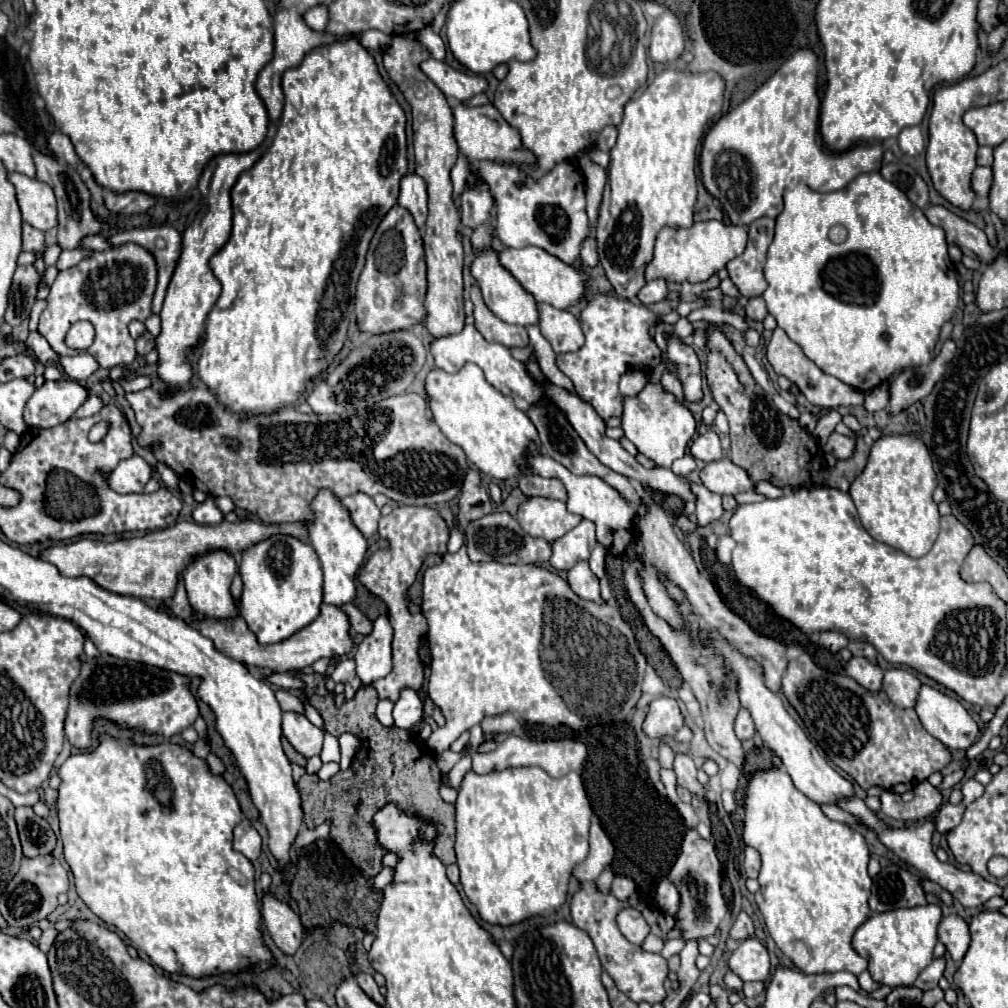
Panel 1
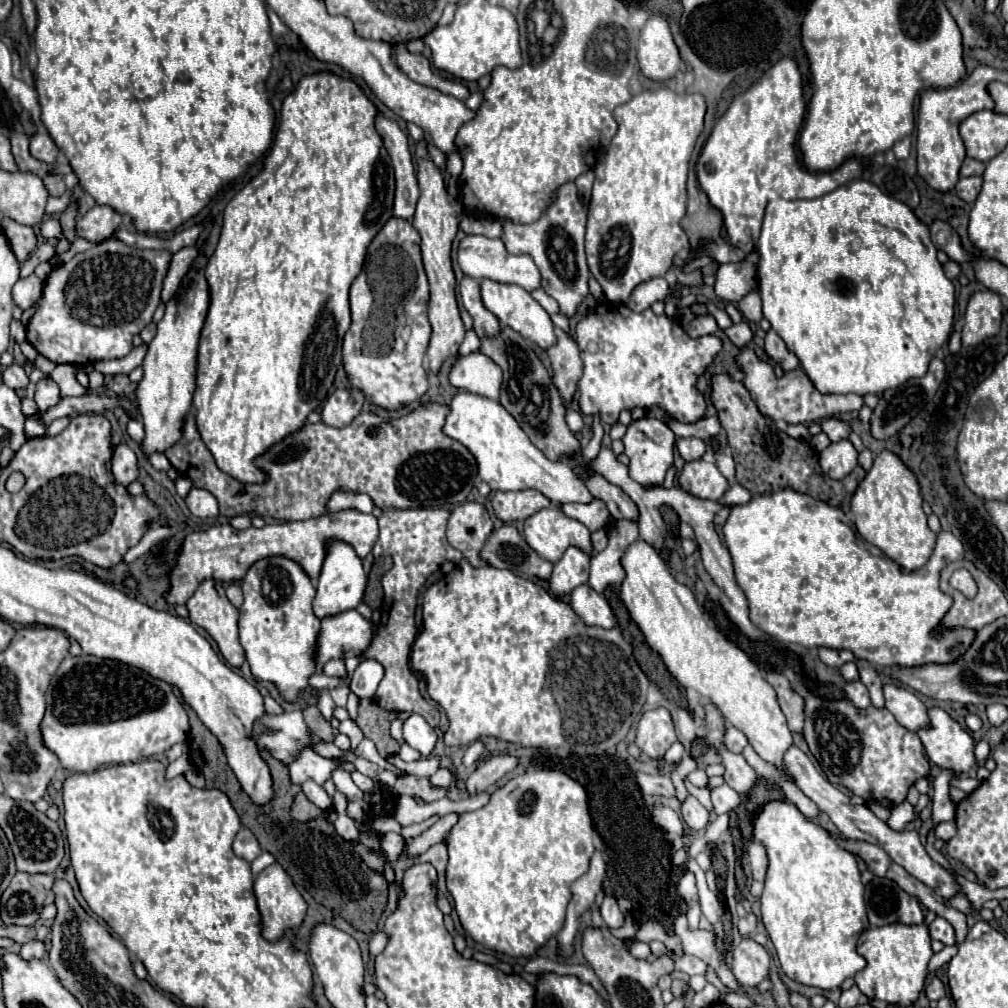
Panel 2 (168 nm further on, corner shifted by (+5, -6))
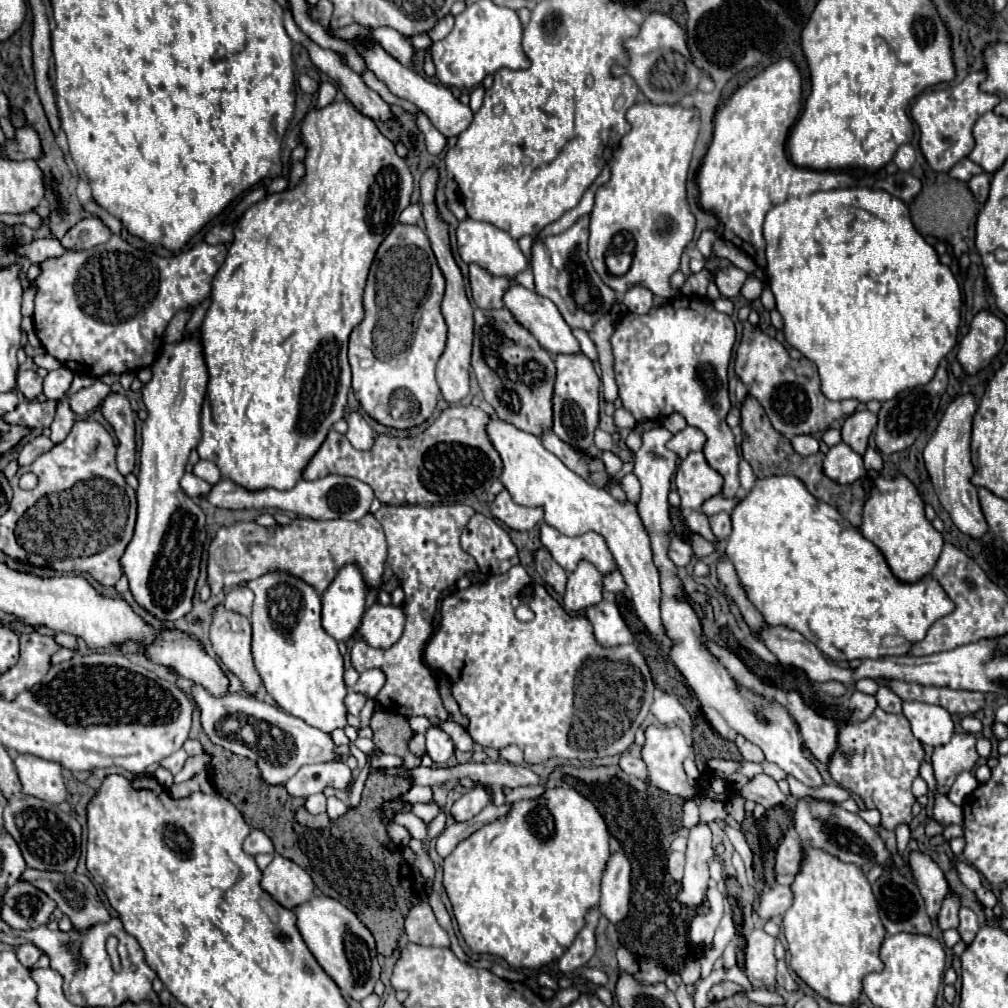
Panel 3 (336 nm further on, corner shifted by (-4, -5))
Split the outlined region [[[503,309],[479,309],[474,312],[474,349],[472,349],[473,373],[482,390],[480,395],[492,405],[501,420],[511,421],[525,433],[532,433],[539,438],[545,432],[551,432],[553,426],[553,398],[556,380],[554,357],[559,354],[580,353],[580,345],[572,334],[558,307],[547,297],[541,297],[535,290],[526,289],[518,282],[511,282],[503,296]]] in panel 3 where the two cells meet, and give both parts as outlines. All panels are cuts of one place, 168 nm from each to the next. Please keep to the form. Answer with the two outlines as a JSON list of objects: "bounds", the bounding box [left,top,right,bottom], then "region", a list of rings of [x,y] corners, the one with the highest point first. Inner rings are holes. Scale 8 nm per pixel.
[{"bounds":[503,282,580,357],"region":[[[511,282],[503,296],[503,303],[506,309],[512,313],[515,321],[532,333],[532,336],[540,343],[541,347],[555,357],[559,354],[580,353],[580,345],[572,334],[573,328],[568,326],[564,317],[558,311],[558,307],[547,297],[541,297],[535,290],[526,289],[518,282]]]},{"bounds":[472,309,556,438],"region":[[[479,309],[474,312],[474,349],[472,349],[473,373],[482,390],[480,395],[492,405],[491,411],[496,412],[501,420],[511,421],[525,433],[532,433],[539,438],[545,432],[551,432],[553,426],[553,398],[556,380],[554,357],[541,347],[540,343],[528,332],[528,329],[516,322],[512,313],[506,309]]]}]

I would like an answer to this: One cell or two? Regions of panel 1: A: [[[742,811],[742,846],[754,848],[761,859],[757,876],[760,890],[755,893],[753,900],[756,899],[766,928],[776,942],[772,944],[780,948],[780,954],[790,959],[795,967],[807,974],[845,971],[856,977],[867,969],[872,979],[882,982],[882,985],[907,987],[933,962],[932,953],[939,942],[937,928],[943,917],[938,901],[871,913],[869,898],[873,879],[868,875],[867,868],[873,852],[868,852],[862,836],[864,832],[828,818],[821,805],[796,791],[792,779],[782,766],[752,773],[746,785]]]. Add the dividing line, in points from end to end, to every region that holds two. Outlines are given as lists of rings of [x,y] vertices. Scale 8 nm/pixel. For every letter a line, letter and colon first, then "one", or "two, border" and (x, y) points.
A: two, border (871, 913), (855, 930), (850, 941), (851, 947), (867, 962), (867, 969)

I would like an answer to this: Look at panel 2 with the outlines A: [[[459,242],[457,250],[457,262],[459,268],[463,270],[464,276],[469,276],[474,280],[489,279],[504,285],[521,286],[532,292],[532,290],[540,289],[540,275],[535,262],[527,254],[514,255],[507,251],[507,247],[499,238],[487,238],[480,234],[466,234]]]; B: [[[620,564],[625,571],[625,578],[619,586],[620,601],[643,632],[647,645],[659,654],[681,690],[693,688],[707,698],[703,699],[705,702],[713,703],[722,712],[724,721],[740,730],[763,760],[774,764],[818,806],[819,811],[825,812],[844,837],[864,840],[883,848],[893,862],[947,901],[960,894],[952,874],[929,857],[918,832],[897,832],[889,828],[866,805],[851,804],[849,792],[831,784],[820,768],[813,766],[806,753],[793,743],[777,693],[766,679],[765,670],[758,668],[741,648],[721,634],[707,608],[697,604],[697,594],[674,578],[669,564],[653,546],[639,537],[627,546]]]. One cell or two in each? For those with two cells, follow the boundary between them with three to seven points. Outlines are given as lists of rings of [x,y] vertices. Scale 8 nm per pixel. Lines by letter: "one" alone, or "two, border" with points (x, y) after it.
A: one
B: two, border (794, 743), (782, 754), (783, 773)

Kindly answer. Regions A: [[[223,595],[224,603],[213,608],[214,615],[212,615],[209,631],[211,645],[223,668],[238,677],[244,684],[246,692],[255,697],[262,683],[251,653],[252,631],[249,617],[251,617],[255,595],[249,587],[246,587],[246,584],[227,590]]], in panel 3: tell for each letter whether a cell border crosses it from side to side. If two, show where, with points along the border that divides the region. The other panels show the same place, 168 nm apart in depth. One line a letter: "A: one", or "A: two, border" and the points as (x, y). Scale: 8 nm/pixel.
A: two, border (222, 604), (229, 609), (244, 614), (248, 618)

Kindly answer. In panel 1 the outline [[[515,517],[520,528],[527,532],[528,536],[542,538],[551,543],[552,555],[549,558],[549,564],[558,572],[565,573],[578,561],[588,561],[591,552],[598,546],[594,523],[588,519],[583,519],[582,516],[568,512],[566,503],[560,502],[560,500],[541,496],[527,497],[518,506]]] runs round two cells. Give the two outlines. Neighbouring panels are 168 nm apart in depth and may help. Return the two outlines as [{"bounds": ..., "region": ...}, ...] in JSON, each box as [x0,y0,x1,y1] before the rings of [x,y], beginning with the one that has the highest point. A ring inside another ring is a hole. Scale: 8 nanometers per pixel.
[{"bounds":[516,496,582,543],"region":[[[541,496],[527,497],[516,514],[520,528],[532,538],[542,538],[552,543],[575,528],[582,516],[568,512],[565,502]]]},{"bounds":[549,519,597,573],"region":[[[582,519],[570,532],[559,536],[551,543],[552,555],[549,564],[565,573],[578,561],[588,561],[597,545],[596,526],[588,519]]]}]

